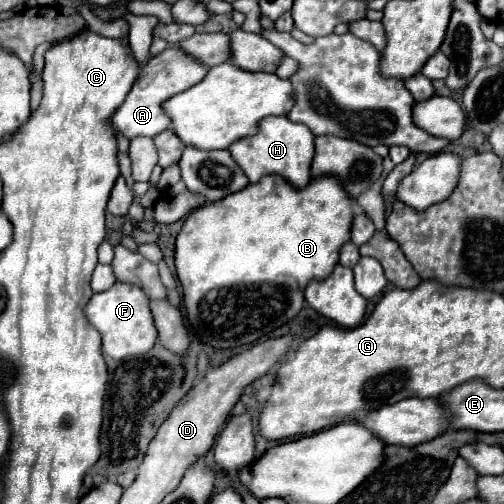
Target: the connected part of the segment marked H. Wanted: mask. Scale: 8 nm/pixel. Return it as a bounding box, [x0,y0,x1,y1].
[230,116,314,188]

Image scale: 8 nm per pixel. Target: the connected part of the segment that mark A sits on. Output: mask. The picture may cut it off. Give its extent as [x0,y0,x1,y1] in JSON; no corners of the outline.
[112,44,208,138]

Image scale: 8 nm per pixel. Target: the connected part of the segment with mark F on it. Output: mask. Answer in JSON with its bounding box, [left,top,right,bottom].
[84,282,158,360]

